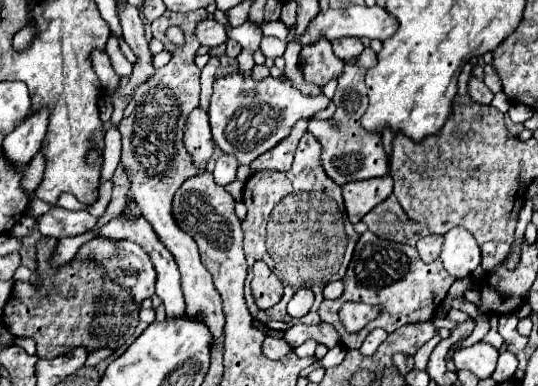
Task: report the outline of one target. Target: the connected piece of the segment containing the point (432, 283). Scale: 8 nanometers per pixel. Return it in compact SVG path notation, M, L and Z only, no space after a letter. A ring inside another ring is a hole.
M364 232L356 244L356 250L352 254L352 262L344 274L344 294L336 300L324 300L320 304L318 314L320 314L320 318L324 318L324 322L330 322L338 330L340 342L346 348L360 348L362 342L366 340L366 336L376 328L384 328L386 332L394 332L396 328L400 328L402 324L408 324L408 322L432 320L434 312L438 310L438 306L442 304L444 296L448 294L448 290L454 282L456 282L456 278L452 278L452 274L448 274L444 270L440 260L424 264L420 260L416 248L406 246L406 244L380 240L372 232ZM348 300L356 300L356 302L360 300L366 304L382 304L384 312L380 314L378 320L370 322L364 330L360 330L356 334L348 334L338 320L338 310Z

